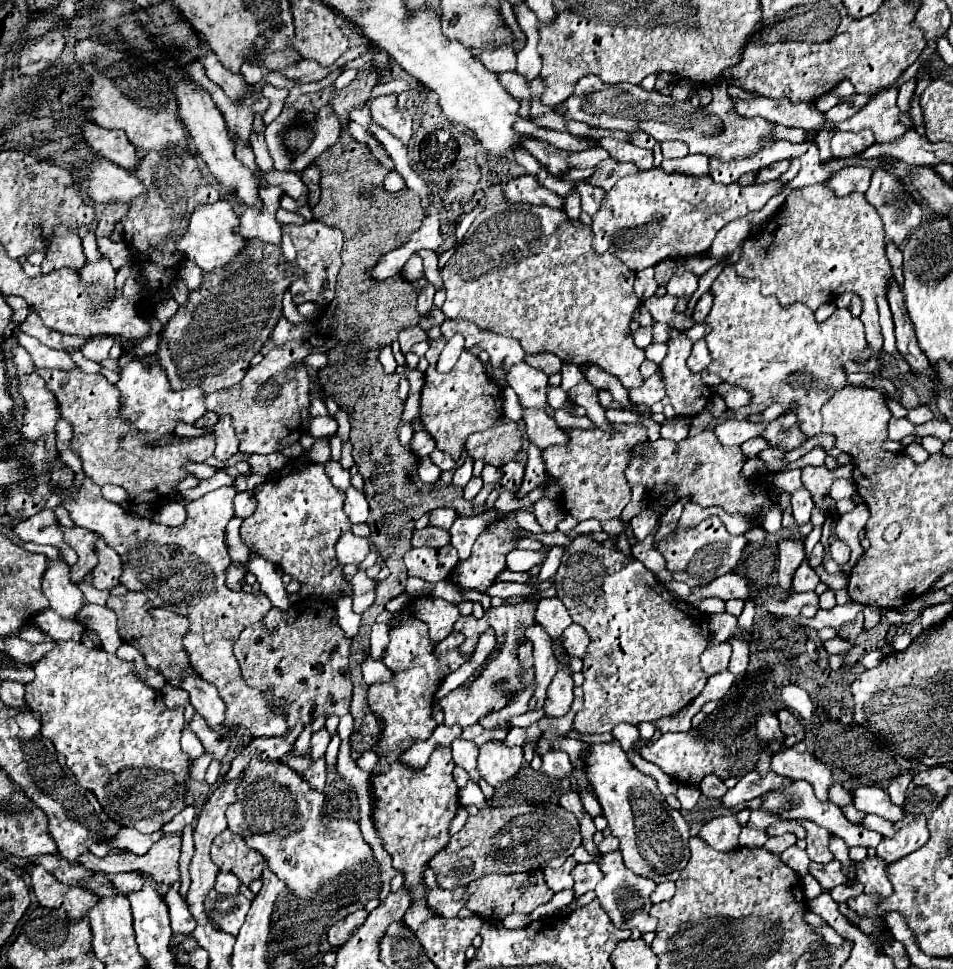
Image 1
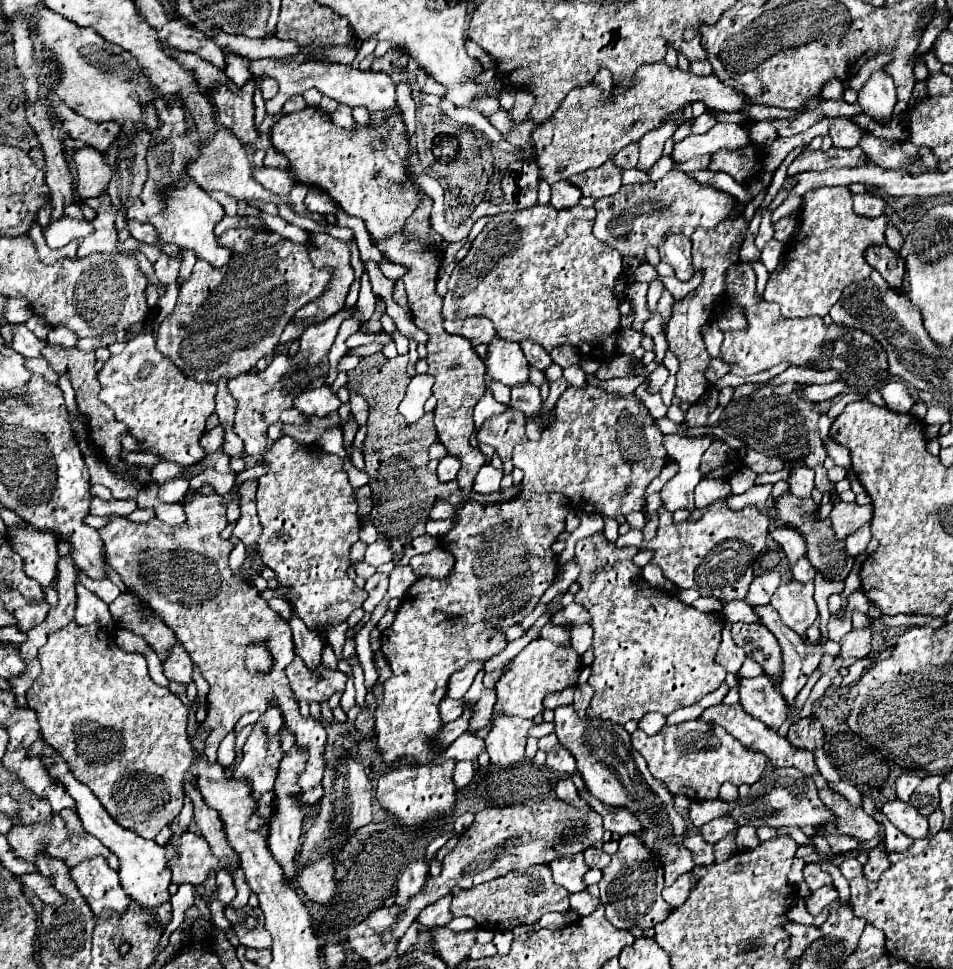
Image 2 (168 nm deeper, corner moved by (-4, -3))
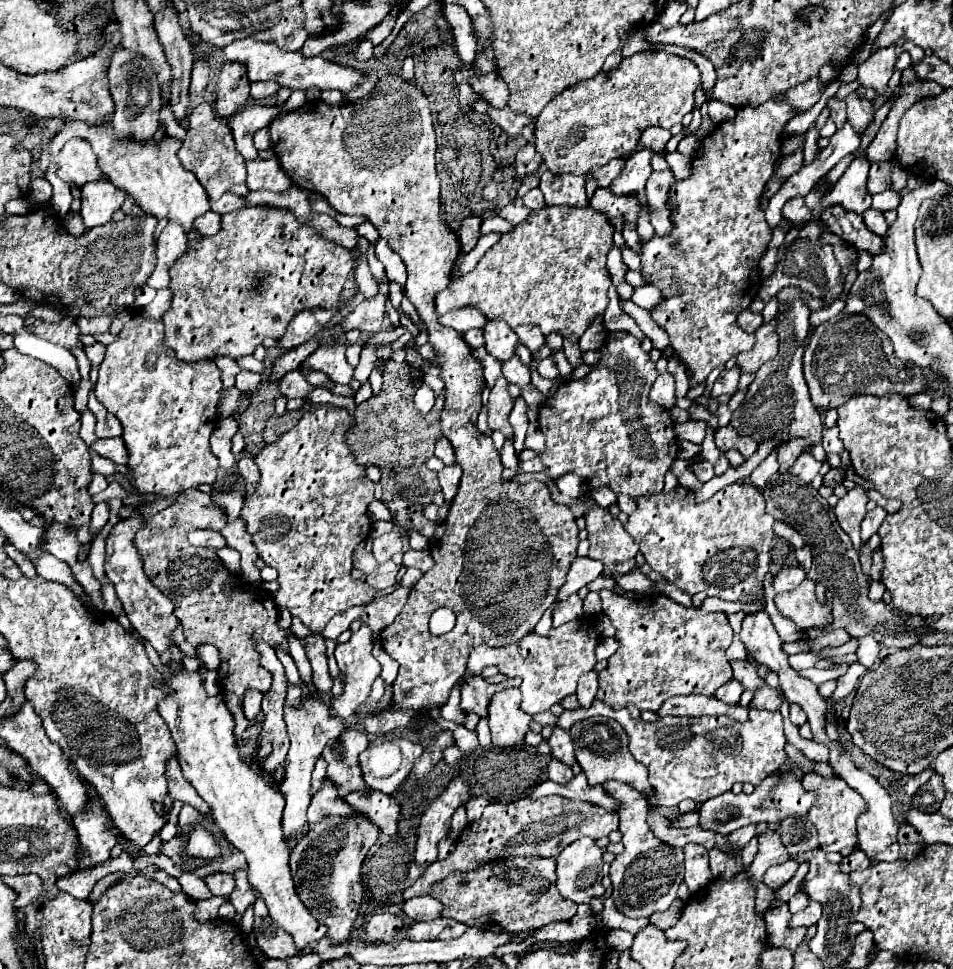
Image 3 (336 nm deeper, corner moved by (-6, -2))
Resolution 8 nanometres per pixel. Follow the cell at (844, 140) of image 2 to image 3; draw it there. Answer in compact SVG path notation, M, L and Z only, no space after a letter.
M834 96L828 100L828 110L830 110L830 116L834 118L836 122L836 128L842 128L846 124L846 106L844 106L844 100L836 100Z

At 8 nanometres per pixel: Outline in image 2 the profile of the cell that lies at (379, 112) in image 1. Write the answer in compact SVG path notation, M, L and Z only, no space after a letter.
M258 59L250 63L250 71L254 77L274 77L280 83L280 91L276 97L266 101L268 115L276 115L288 97L302 95L306 89L316 87L322 95L336 99L338 103L344 103L348 107L366 107L368 113L386 113L390 115L398 103L396 103L396 87L392 79L386 73L372 73L372 71L358 71L350 65L342 63L318 63L318 61L304 61L304 63L282 63L278 59Z

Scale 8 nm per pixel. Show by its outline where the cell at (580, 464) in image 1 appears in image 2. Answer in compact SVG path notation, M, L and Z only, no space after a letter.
M588 385L588 387L584 387L584 389L568 387L568 389L560 395L560 399L558 399L558 403L556 403L556 421L554 421L550 427L546 427L546 429L542 431L542 437L540 437L538 441L534 441L534 443L522 443L522 445L518 445L518 447L514 449L514 453L512 453L512 463L514 463L514 467L518 467L518 469L524 471L522 489L518 491L516 499L530 499L530 497L534 497L534 495L538 495L538 493L560 493L560 495L564 495L564 497L570 499L572 509L578 511L578 513L596 513L596 515L600 515L600 517L612 517L612 519L616 519L618 515L628 515L628 513L632 513L632 511L642 511L642 507L644 507L644 489L648 487L648 483L650 483L650 481L662 471L662 467L664 467L662 455L666 455L666 449L662 447L662 431L654 425L654 419L652 419L650 411L646 411L646 407L642 407L642 403L638 403L638 399L634 399L632 393L626 395L626 397L620 397L620 395L614 395L614 393L606 393L606 391L602 391L602 389L594 387L594 385Z

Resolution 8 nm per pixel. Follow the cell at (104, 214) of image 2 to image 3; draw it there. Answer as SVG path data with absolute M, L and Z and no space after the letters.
M106 178L88 182L82 186L82 210L80 216L86 226L102 226L112 220L116 208L122 206L126 192L112 186Z

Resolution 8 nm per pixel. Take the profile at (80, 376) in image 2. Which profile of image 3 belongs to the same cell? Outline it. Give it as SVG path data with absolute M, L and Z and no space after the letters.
M64 316L60 322L52 322L52 324L46 324L42 322L40 326L34 328L34 334L38 334L40 338L48 340L48 342L54 342L54 344L60 344L64 348L72 348L72 346L82 346L80 340L78 340L78 326L74 322L72 316Z

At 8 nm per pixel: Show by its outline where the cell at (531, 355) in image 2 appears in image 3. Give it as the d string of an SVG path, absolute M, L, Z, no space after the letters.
M526 324L526 326L516 326L514 328L514 332L518 334L518 338L520 338L520 342L522 344L526 344L528 348L530 348L530 352L536 352L536 350L540 350L542 346L544 346L544 334L540 332L540 328L536 328L536 326L532 326L532 324Z

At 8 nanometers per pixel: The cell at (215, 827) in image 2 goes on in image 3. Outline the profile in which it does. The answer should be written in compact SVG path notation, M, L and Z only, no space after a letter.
M176 758L168 760L166 764L166 778L168 778L168 794L176 800L182 800L184 804L190 804L194 806L198 812L202 814L210 814L208 810L208 804L196 794L194 786L186 782L186 778L182 776L182 770L180 770L180 764L176 762Z

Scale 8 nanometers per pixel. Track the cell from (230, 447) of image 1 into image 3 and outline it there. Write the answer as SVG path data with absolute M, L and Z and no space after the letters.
M216 356L214 362L216 362L216 366L218 366L220 372L222 372L224 388L232 388L232 386L234 386L234 378L236 378L236 374L240 372L240 366L236 364L236 360L234 360L234 358L228 358L228 356Z

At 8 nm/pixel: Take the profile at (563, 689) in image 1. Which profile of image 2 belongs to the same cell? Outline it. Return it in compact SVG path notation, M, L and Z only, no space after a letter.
M562 705L554 709L554 731L560 743L574 755L578 763L578 773L582 775L586 789L610 807L624 807L634 813L642 825L640 841L650 847L652 857L664 863L664 883L672 885L682 873L682 863L690 863L694 867L692 853L684 847L684 839L688 837L688 827L684 817L674 809L674 797L666 789L662 781L652 777L646 767L646 761L638 751L634 751L630 743L630 735L622 725L602 723L602 719L578 719L574 705Z

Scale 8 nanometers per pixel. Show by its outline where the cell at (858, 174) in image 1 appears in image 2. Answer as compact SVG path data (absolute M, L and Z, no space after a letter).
M866 191L866 193L856 193L852 195L854 199L854 211L858 215L866 215L866 217L874 217L874 215L882 215L882 205L884 205L884 199L872 191Z

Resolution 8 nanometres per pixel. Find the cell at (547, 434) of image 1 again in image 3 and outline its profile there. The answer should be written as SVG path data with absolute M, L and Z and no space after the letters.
M512 356L502 364L502 374L510 384L518 384L520 388L530 384L530 370L518 356Z

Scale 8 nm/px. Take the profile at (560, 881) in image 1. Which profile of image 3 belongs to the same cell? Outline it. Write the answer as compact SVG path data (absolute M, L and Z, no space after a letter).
M578 838L576 842L572 842L568 848L560 852L556 862L558 862L556 886L566 900L572 900L576 904L590 904L592 898L600 898L606 892L606 888L602 886L602 876L604 876L602 850L594 844L592 838Z

